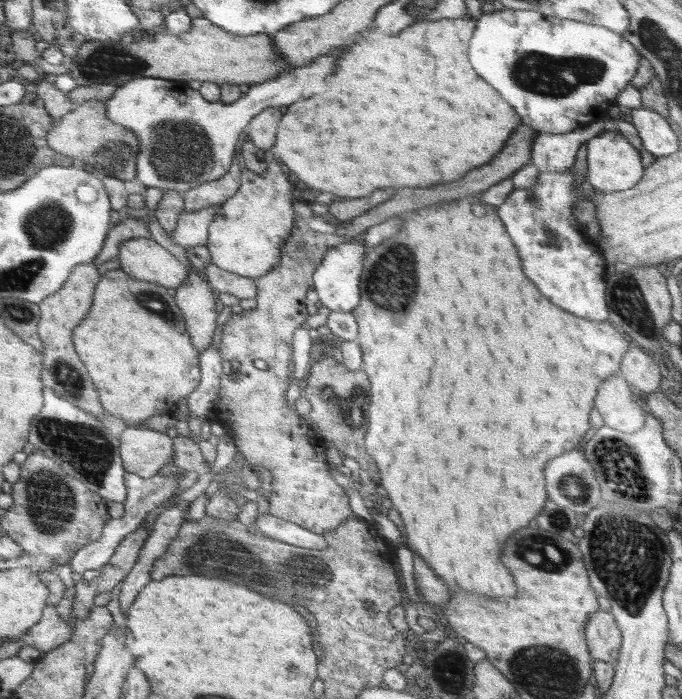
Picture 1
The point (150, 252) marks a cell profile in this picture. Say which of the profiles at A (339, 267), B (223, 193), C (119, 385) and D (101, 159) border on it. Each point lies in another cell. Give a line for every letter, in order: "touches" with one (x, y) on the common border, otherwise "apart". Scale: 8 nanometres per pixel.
A: apart
B: apart
C: touches (142, 279)
D: apart

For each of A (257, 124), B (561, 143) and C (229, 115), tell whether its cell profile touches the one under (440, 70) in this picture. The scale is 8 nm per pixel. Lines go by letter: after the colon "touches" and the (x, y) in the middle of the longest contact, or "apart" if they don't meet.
A: touches (276, 130)
B: apart
C: touches (324, 82)

